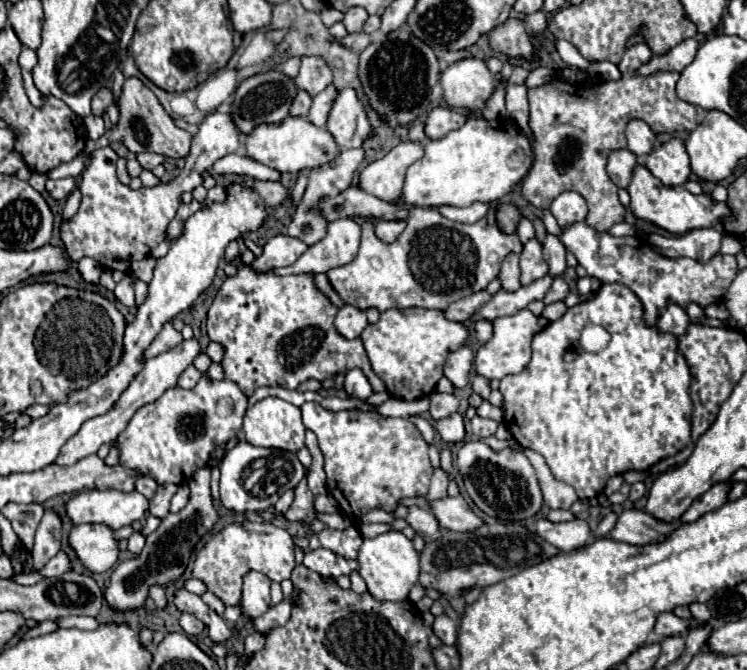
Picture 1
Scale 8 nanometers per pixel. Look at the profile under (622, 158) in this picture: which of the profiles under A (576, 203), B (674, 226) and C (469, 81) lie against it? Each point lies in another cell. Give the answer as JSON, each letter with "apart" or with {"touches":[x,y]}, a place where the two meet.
{"A":"apart","B":{"touches":[631,174]},"C":"apart"}

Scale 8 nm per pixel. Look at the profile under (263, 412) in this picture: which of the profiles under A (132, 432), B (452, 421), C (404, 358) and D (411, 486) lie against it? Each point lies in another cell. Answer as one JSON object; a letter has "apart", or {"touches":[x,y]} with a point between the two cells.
{"A":{"touches":[242,422]},"B":"apart","C":"apart","D":{"touches":[302,419]}}

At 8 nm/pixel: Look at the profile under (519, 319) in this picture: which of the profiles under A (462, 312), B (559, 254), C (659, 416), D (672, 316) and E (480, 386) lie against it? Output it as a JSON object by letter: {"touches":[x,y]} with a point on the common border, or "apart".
{"A":"apart","B":"apart","C":{"touches":[529,360]},"D":"apart","E":{"touches":[482,375]}}

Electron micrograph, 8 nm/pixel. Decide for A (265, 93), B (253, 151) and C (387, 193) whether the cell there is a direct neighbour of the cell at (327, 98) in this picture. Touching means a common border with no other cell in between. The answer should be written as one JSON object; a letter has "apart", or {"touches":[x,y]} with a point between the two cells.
{"A":"apart","B":{"touches":[313,123]},"C":"apart"}

